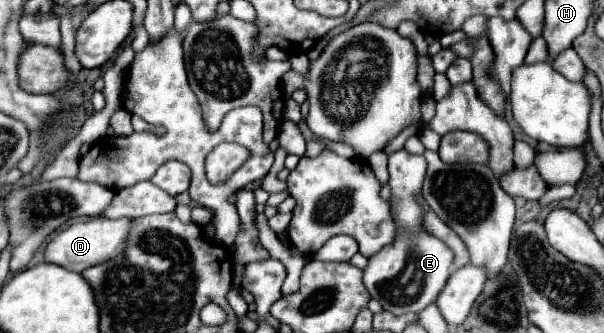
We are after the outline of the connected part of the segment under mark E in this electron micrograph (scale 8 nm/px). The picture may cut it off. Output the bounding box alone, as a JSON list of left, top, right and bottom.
[365,148,453,316]

